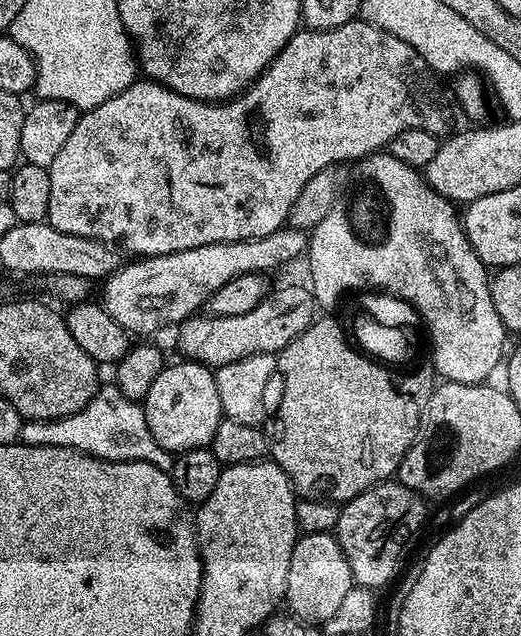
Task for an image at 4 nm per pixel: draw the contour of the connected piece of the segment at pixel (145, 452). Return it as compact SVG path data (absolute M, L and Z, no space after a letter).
M117 385L110 386L100 386L89 405L69 417L26 420L19 439L28 447L68 447L105 461L141 461L169 473L176 456L153 441L153 433L149 433L149 425L145 425L142 406L125 397Z

